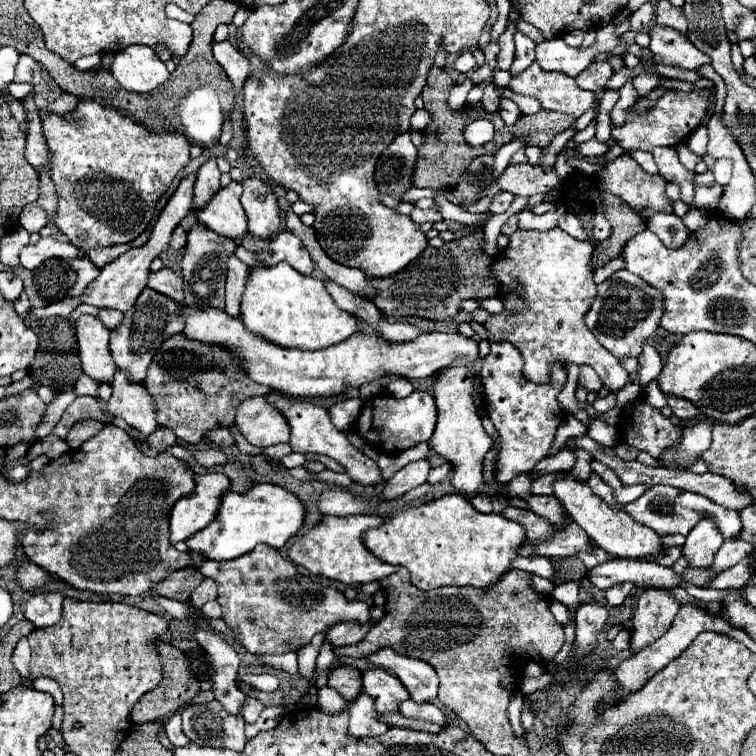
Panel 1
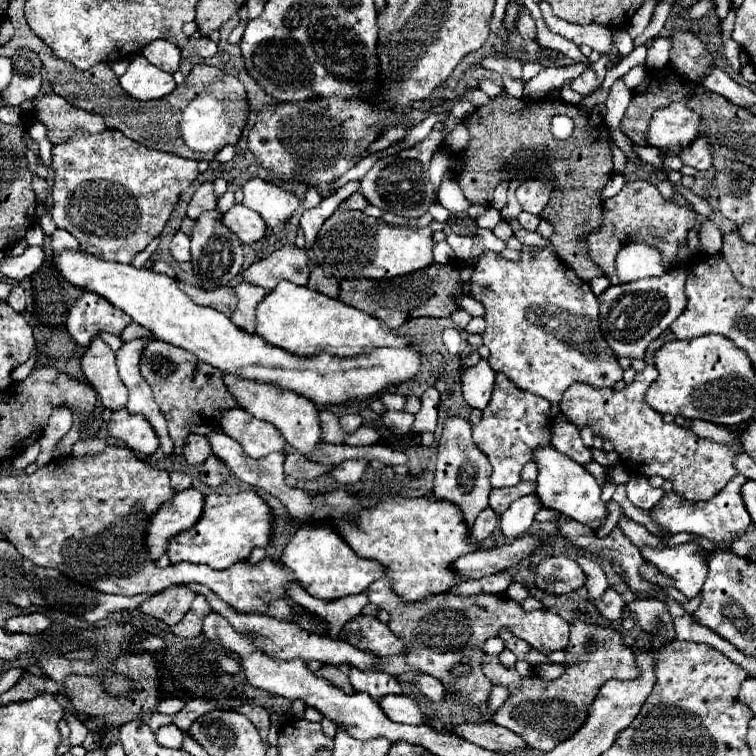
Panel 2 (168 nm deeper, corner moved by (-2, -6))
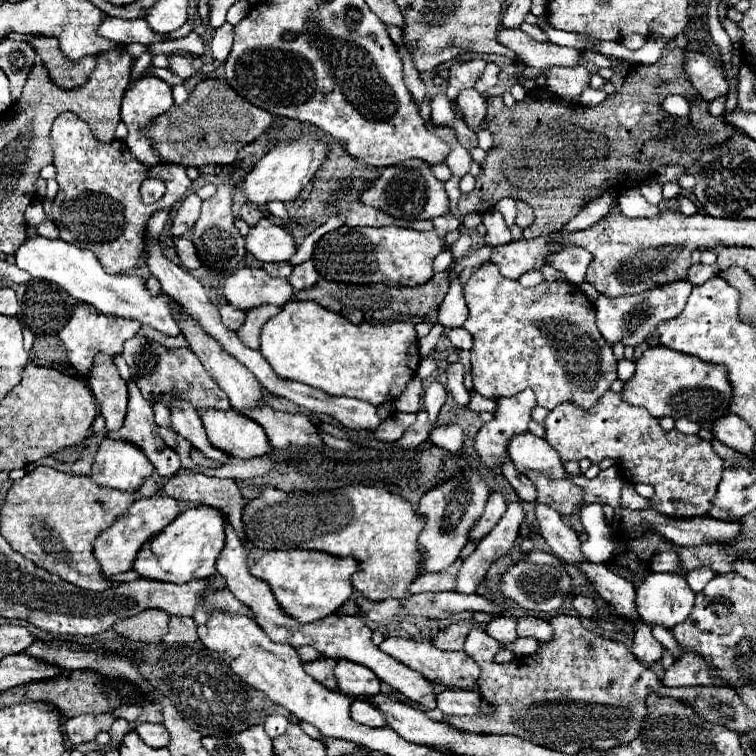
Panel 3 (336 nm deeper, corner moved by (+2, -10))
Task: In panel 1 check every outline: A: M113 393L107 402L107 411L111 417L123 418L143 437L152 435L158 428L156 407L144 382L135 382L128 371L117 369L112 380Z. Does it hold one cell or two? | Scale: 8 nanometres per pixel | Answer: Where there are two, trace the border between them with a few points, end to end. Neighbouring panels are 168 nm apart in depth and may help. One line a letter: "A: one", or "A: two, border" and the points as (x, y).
A: one

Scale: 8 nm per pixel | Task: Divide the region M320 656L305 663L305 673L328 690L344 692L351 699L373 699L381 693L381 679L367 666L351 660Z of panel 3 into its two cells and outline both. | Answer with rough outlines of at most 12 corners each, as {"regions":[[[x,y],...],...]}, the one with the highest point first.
{"regions":[[[320,656],[305,673],[328,690],[338,690],[337,660]],[[337,660],[339,691],[373,699],[381,679],[363,664]]]}

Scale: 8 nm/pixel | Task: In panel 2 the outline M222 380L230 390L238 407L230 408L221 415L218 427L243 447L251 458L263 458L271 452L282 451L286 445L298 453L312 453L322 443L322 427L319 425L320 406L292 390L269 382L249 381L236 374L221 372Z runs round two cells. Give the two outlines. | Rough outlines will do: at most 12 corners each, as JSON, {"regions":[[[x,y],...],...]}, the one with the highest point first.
{"regions":[[[221,372],[238,408],[275,425],[298,453],[322,443],[320,406]],[[241,408],[221,415],[219,428],[251,458],[282,451],[275,425]]]}

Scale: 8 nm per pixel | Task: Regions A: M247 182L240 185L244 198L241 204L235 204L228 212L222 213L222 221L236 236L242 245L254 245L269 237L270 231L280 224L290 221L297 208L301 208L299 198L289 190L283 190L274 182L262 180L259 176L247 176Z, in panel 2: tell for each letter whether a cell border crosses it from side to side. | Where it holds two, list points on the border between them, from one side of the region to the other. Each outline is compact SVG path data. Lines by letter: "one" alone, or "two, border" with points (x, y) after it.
A: two, border (241, 203), (256, 212), (269, 231)

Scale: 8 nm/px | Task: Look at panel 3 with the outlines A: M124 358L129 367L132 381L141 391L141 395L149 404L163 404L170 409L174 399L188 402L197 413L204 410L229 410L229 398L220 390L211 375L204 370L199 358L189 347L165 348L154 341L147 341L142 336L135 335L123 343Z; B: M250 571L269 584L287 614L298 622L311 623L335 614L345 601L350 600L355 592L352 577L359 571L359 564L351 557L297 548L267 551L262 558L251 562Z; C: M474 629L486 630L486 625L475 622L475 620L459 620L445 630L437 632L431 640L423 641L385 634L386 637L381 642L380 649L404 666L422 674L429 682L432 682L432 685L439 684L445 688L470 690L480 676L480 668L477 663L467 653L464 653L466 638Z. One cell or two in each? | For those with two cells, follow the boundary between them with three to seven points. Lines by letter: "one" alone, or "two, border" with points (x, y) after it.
A: one
B: one
C: two, border (429, 641), (440, 649), (463, 651)

